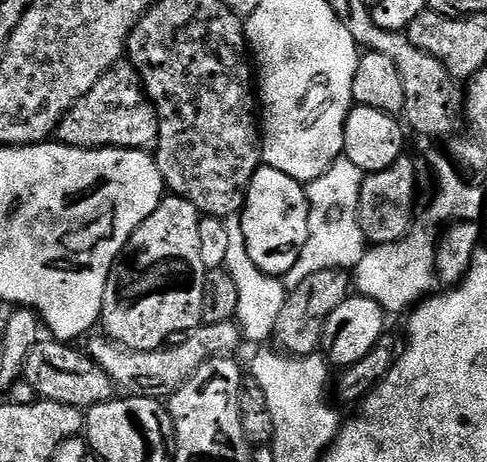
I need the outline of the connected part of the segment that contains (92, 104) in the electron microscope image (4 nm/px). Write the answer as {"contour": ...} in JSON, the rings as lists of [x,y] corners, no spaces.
{"contour":[[[123,60],[62,117],[56,134],[65,145],[75,146],[77,150],[149,151],[158,145],[158,113],[142,88],[136,68]]]}

